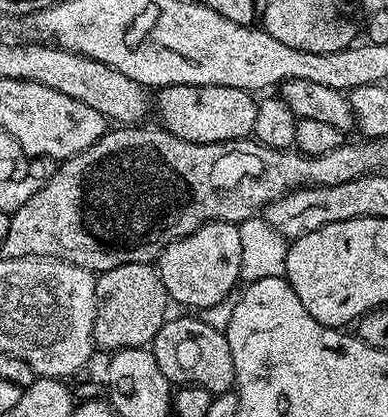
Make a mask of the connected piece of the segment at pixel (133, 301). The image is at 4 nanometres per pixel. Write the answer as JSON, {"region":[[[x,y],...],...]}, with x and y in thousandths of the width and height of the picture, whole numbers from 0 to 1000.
{"region":[[[384,628],[309,633],[309,643],[265,647],[242,669],[247,681],[247,767],[242,825],[255,842],[291,844],[394,823],[402,796],[433,760],[433,707],[405,645]]]}

